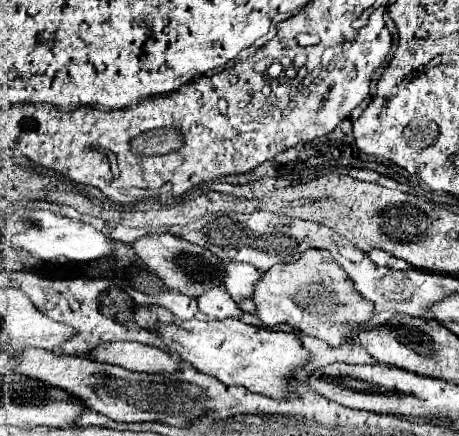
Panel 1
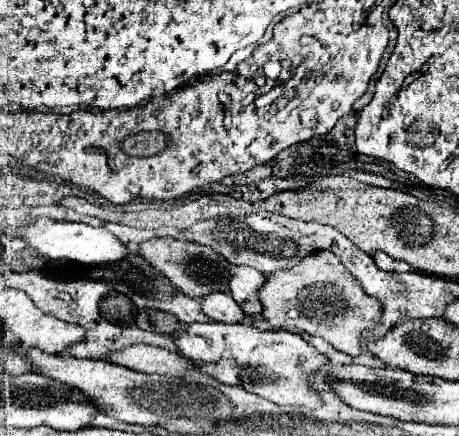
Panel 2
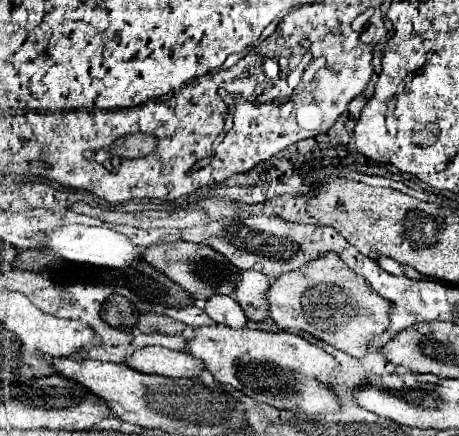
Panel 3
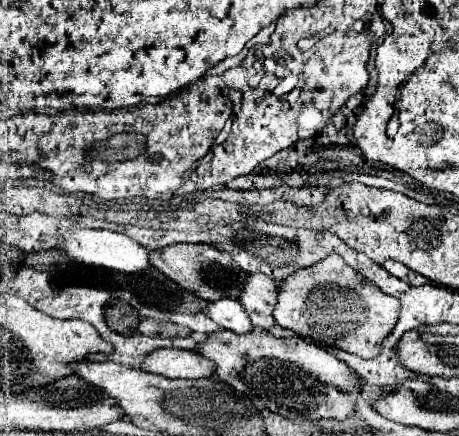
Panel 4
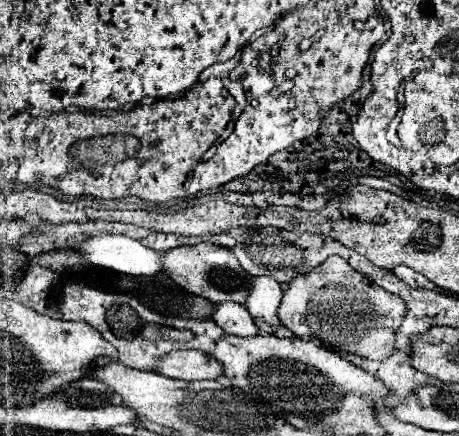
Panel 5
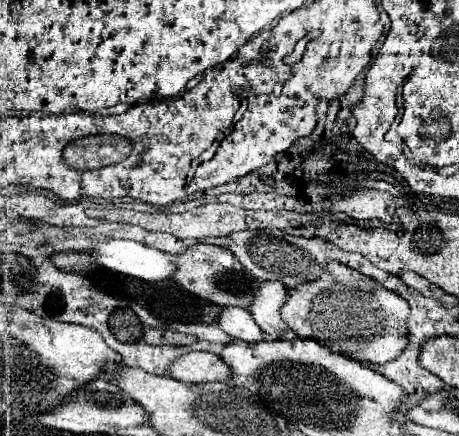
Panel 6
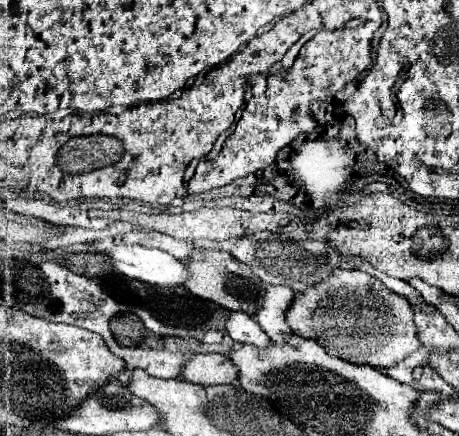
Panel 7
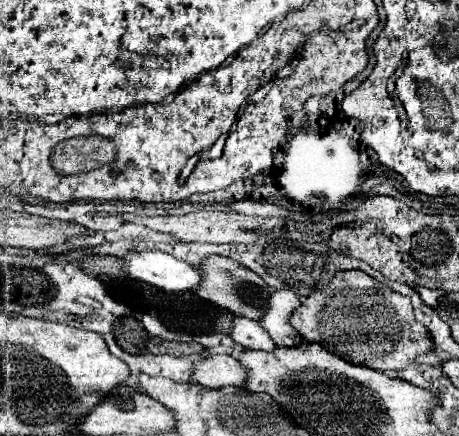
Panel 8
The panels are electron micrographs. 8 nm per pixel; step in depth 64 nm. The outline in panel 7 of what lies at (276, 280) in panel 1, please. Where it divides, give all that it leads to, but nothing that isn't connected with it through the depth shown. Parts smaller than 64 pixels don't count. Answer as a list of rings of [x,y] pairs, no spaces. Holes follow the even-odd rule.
[[[336,268],[330,278],[296,294],[286,310],[286,322],[294,334],[316,340],[328,354],[352,364],[388,368],[420,348],[408,300],[360,270]]]

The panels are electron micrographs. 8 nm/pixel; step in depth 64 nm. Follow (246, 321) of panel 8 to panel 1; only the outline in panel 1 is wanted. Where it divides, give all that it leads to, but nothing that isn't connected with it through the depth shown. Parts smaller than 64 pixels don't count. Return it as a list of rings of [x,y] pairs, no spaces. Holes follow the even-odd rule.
[[[222,286],[210,288],[208,292],[204,292],[202,296],[196,298],[198,308],[210,318],[210,320],[224,320],[224,318],[238,318],[240,308],[236,306],[234,300],[230,300],[230,296],[226,294],[226,290]]]

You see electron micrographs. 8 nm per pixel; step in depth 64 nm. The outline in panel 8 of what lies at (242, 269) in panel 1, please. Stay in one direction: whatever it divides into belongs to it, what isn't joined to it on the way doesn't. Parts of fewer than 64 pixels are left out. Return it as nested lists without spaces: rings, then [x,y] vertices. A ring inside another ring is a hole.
[[[290,288],[276,290],[268,300],[268,308],[260,318],[260,326],[264,326],[264,330],[278,346],[288,348],[288,346],[302,344],[300,334],[290,324],[290,316],[294,308],[298,308],[298,304],[300,298]]]

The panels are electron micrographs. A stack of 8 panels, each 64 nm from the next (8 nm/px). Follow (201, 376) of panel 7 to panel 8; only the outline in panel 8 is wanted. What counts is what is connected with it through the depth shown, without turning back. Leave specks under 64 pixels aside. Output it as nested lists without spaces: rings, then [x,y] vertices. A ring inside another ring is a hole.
[[[210,356],[202,358],[192,372],[192,382],[202,384],[206,388],[222,388],[222,386],[244,386],[246,374],[244,366],[238,364],[232,356]]]

